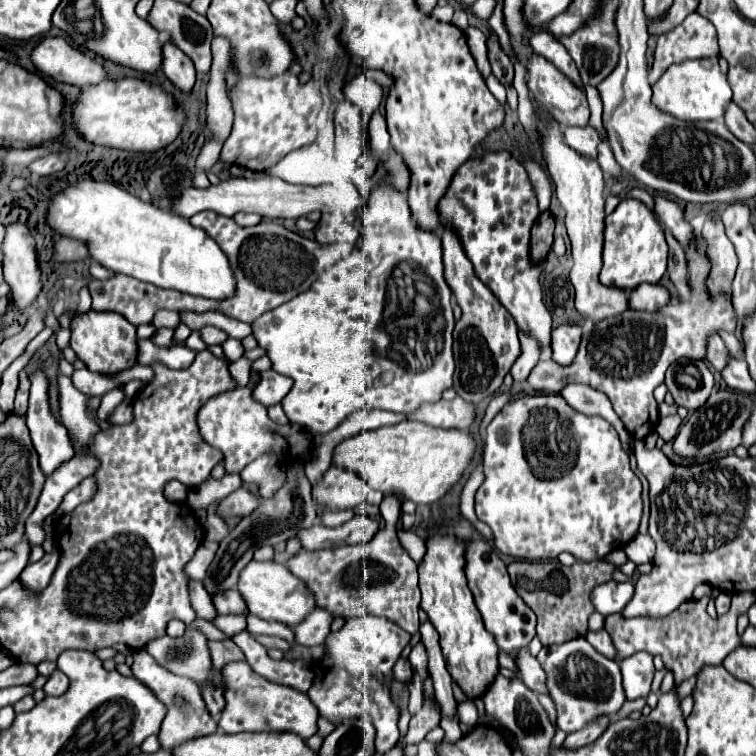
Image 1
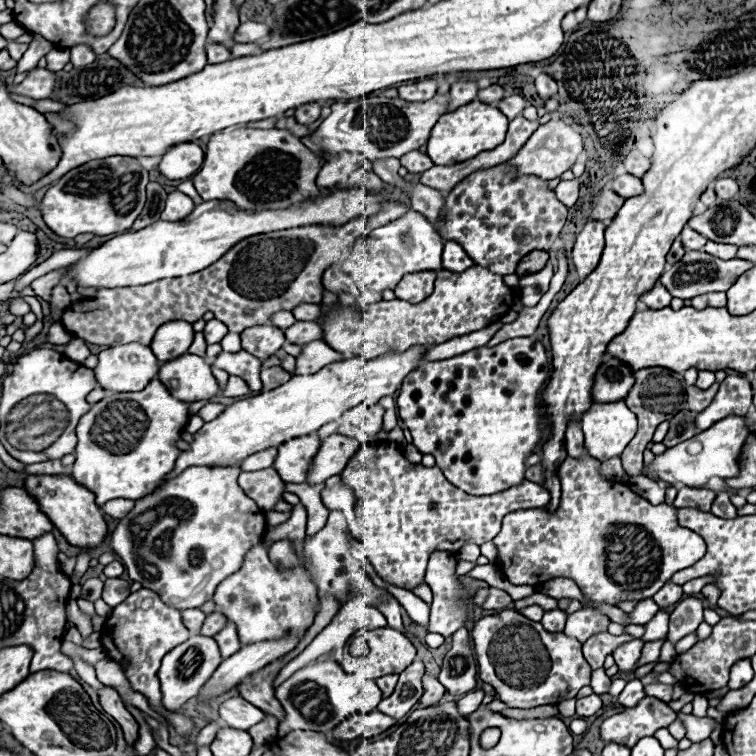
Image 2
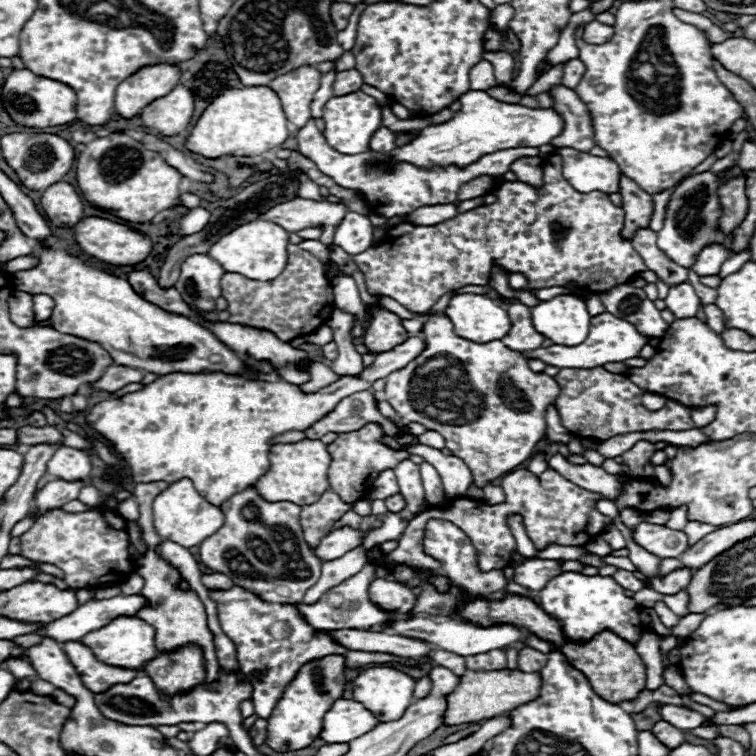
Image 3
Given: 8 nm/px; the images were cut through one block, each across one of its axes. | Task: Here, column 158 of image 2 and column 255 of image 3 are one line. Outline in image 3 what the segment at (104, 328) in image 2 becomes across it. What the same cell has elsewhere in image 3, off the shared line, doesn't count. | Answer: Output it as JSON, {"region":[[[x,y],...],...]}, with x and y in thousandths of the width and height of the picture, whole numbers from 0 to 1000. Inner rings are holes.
{"region":[[[381,323],[381,349],[373,365],[357,373],[341,373],[317,362],[296,360],[291,378],[294,392],[302,397],[304,426],[352,434],[376,452],[415,439],[437,423],[437,413],[442,410],[439,373],[434,370],[426,347],[392,323]]]}

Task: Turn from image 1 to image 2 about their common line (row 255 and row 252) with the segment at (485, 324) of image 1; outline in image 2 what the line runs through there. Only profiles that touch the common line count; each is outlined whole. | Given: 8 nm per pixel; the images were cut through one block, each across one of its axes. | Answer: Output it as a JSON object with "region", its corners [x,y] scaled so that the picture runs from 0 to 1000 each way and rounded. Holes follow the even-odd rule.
{"region":[[[593,317],[587,323],[587,336],[585,336],[585,354],[595,357],[595,360],[614,360],[619,354],[624,354],[627,347],[624,341],[619,341],[619,336],[614,333],[614,328],[598,317]]]}

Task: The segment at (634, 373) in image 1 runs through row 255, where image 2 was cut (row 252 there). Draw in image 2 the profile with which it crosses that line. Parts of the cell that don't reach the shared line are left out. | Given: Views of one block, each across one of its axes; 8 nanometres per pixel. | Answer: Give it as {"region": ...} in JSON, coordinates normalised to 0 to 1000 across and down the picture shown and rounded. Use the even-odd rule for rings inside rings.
{"region":[[[918,331],[918,333],[907,333],[897,349],[892,349],[886,357],[881,357],[873,365],[873,376],[881,378],[892,394],[913,397],[915,392],[926,392],[931,386],[960,386],[984,360],[989,360],[989,354],[997,354],[997,349],[989,349],[989,344],[979,344],[979,341],[952,344],[934,333]]]}

